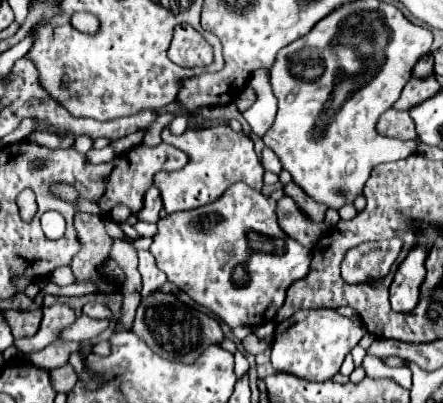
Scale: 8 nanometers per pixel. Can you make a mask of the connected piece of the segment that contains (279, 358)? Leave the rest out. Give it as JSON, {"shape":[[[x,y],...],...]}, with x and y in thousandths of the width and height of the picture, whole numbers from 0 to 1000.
{"shape":[[[688,767],[670,772],[652,792],[634,797],[616,831],[612,856],[612,906],[621,921],[643,921],[698,945],[743,945],[752,940],[779,881],[810,851],[828,826],[810,792],[788,792],[752,767]]]}

